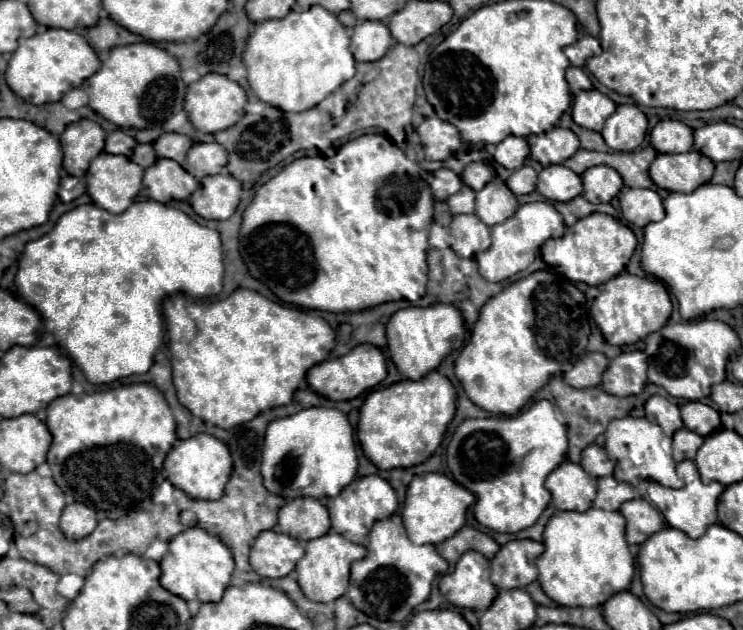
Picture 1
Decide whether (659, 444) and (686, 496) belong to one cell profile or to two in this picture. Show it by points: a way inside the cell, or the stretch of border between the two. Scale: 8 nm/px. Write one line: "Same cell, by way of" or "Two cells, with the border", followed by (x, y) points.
Two cells, with the border (635, 487), (642, 480), (653, 480), (662, 486), (682, 488), (684, 481), (677, 475), (677, 464)

